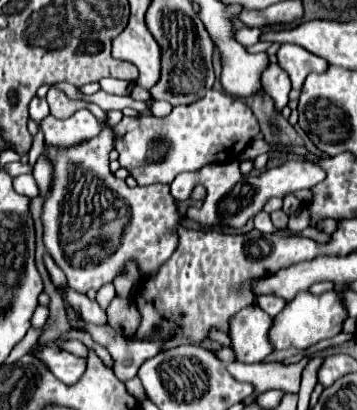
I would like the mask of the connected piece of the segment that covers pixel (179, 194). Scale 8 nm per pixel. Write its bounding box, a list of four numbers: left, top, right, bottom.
[170,160,325,230]

